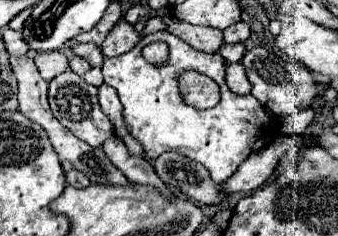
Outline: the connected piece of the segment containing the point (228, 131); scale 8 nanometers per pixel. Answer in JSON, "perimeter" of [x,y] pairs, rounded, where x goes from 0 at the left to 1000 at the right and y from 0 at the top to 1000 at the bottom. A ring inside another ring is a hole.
{"perimeter":[[[500,131],[423,157],[370,233],[317,242],[305,258],[305,318],[311,352],[346,377],[364,445],[364,513],[376,521],[388,581],[423,614],[429,665],[459,674],[488,640],[530,640],[536,657],[607,699],[636,775],[672,767],[713,682],[820,581],[820,521],[790,504],[790,479],[760,419],[678,386],[666,352],[666,250],[648,225],[589,225]],[[453,174],[488,174],[500,191],[500,267],[488,284],[459,284],[417,242],[417,208]],[[541,292],[607,292],[607,318],[624,326],[654,377],[654,428],[601,470],[541,436],[541,419],[530,419],[518,335],[518,318]]]}

